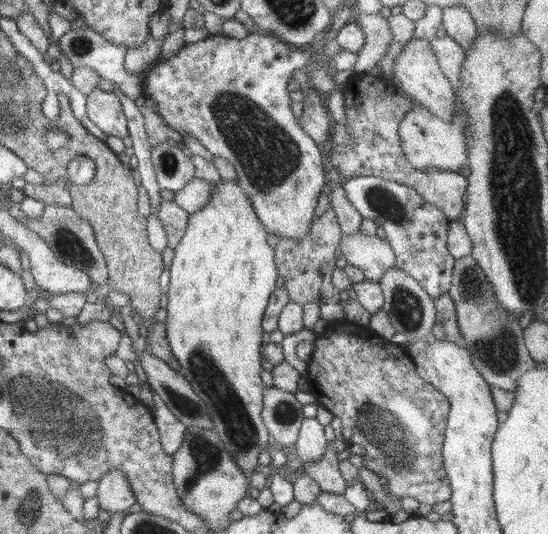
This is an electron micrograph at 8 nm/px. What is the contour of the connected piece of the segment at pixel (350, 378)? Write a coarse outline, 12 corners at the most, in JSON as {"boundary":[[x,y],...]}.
{"boundary":[[348,321],[311,394],[389,495],[451,498],[450,400],[405,347]]}

